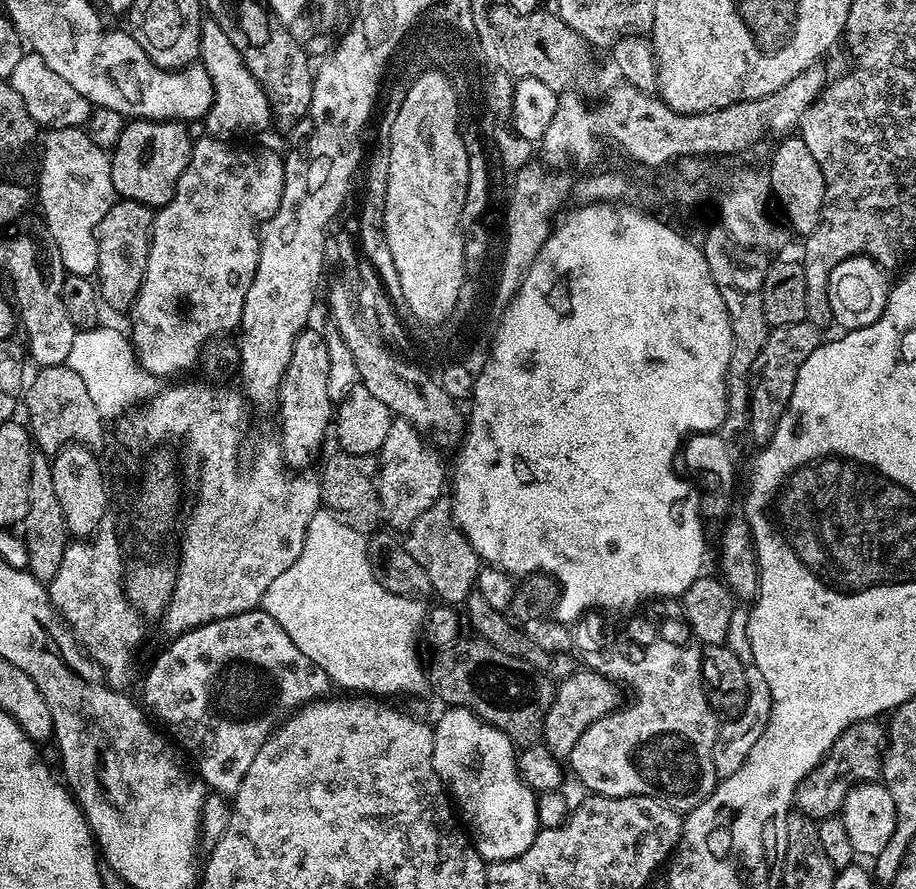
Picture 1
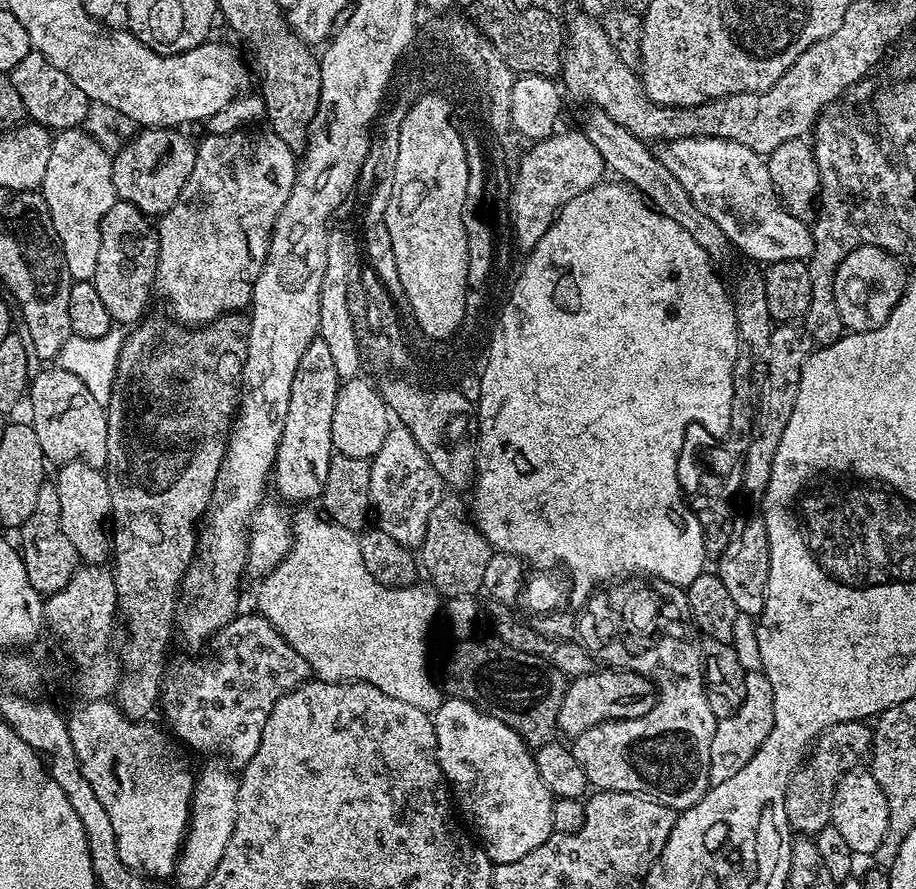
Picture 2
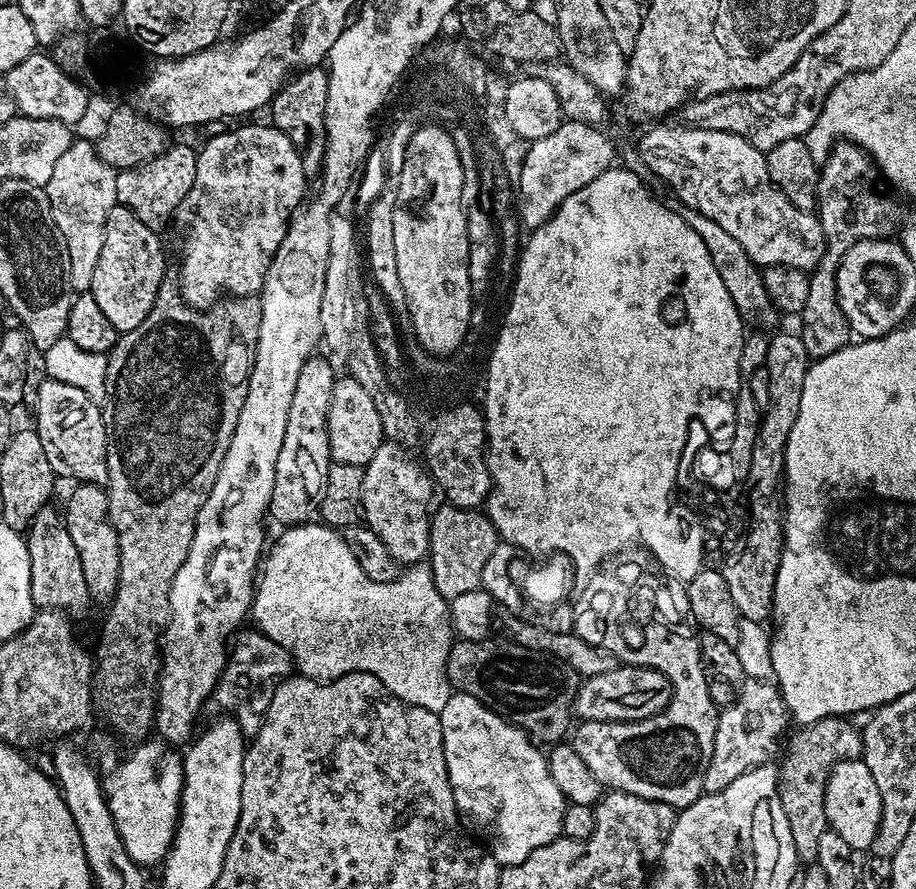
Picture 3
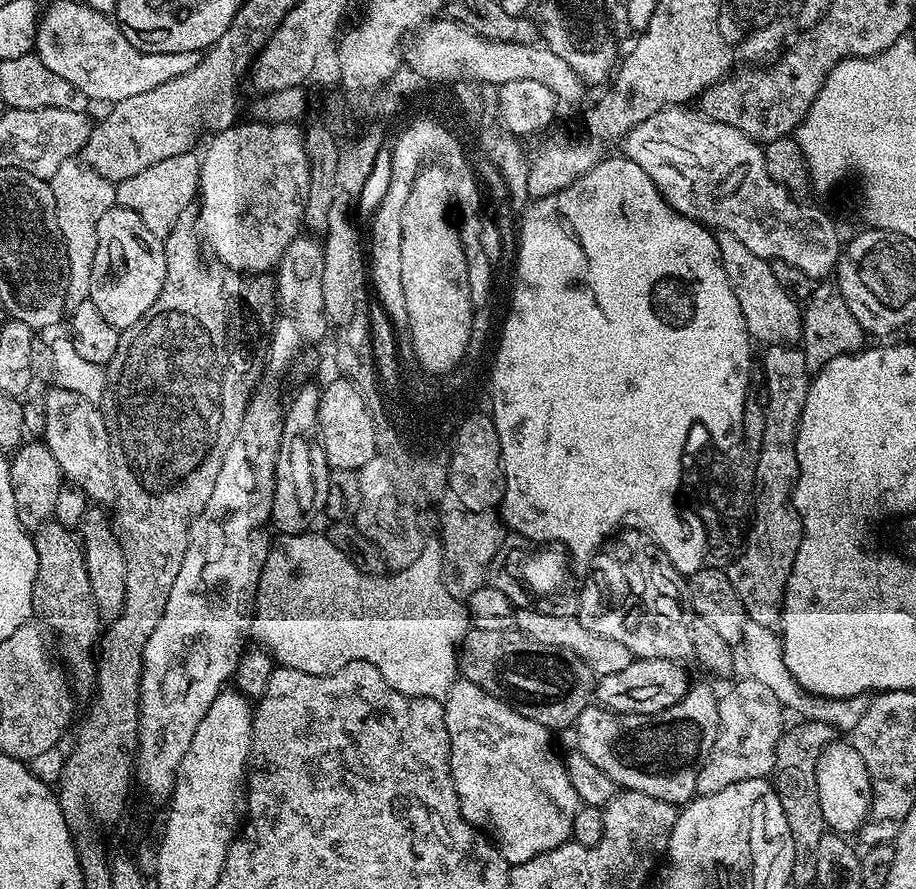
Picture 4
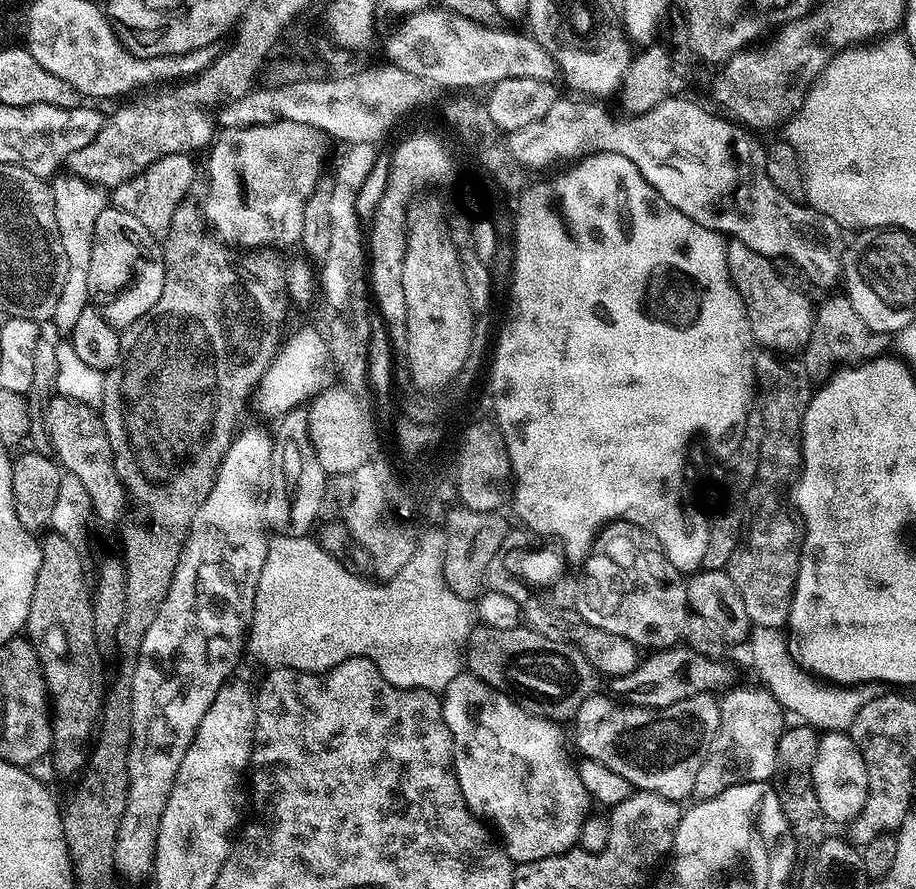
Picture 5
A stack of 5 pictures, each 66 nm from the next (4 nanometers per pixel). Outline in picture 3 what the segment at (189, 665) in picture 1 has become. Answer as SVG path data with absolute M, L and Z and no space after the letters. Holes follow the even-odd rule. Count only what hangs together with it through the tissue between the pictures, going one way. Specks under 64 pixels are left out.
M237 631L231 641L228 663L224 665L224 673L211 694L210 704L217 708L217 713L227 714L237 720L245 737L251 738L264 721L270 698L274 698L274 690L283 680L293 675L294 665L292 655L282 646L278 646L278 642L266 638L264 632L244 631Z

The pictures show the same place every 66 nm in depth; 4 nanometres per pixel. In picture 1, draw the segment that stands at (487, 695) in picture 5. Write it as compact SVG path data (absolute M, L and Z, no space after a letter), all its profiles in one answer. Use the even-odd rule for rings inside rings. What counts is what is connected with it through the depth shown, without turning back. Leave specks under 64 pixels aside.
M448 706L443 711L444 713L434 720L432 734L434 738L434 754L432 755L434 770L450 793L451 799L458 809L459 819L470 837L476 853L485 862L517 860L523 852L530 850L537 832L541 829L536 805L538 796L520 776L517 745L513 744L511 738L506 734L502 734L502 730L485 724L468 708Z

